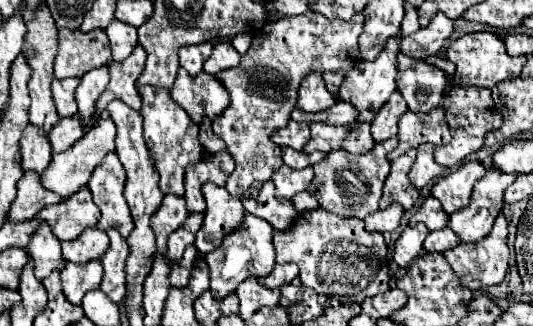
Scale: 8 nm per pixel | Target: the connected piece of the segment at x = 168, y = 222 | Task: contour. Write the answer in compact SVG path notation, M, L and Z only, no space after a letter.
M166 194L160 208L156 210L156 214L152 214L150 222L152 222L152 230L156 234L156 246L158 246L158 254L166 254L166 240L168 236L180 228L180 224L184 224L184 220L188 218L188 210L184 204L184 198Z

